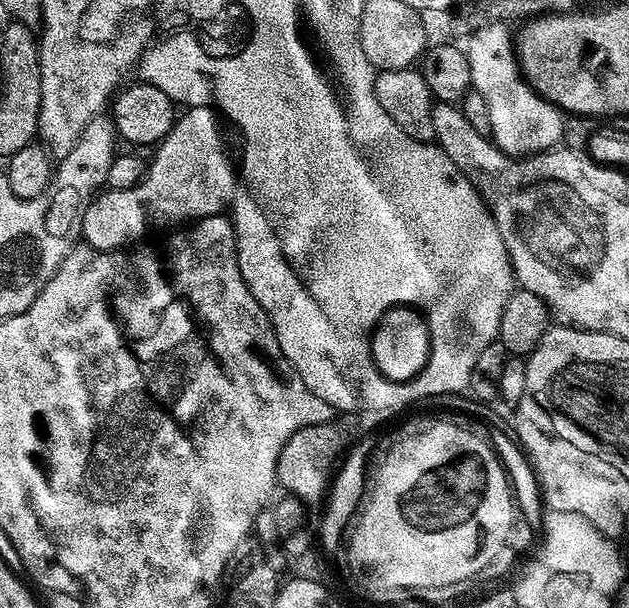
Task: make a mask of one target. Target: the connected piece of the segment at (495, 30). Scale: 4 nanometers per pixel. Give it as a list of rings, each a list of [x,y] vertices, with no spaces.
[[[501,23],[483,26],[467,41],[472,88],[489,105],[491,115],[490,134],[509,133],[510,154],[528,157],[554,148],[562,140],[563,113],[549,101],[534,93],[532,86],[522,77],[518,60],[514,57],[514,38]]]

